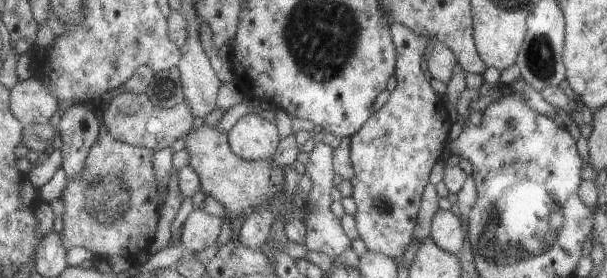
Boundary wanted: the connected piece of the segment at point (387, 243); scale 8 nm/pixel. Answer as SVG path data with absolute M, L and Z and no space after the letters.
M392 23L391 29L398 51L395 72L397 86L387 102L351 137L351 159L355 175L350 181L353 189L352 197L357 204L354 218L361 245L366 250L398 259L415 239L418 217L421 214L421 200L426 186L429 185L428 178L434 164L442 159L444 147L450 140L448 134L453 123L450 121L444 98L434 92L430 80L424 76L424 70L420 66L426 46L432 44L435 39L430 35L418 34L400 23Z

